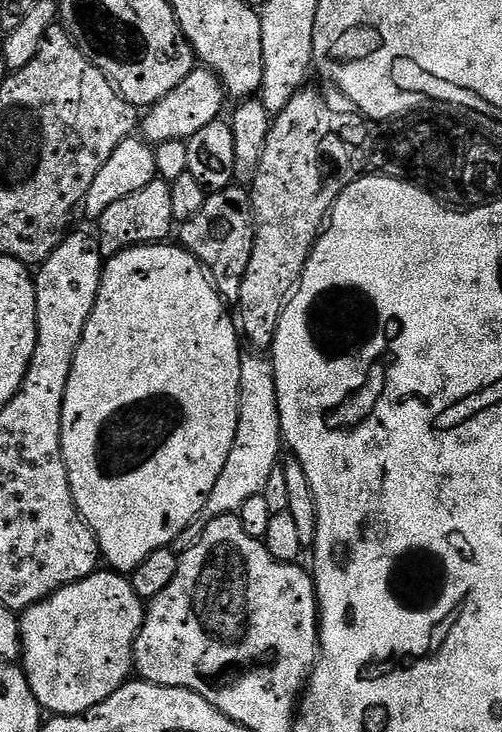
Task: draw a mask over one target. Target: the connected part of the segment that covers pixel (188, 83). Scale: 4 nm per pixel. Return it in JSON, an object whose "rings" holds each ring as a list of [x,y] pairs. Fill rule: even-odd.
{"rings":[[[197,66],[166,98],[162,98],[157,104],[151,105],[142,116],[142,136],[149,144],[161,146],[160,144],[172,144],[175,140],[186,142],[198,130],[210,126],[210,122],[221,119],[226,101],[224,83],[220,77],[210,68]],[[145,115],[145,116],[144,116]],[[144,128],[144,132],[143,132]]]}

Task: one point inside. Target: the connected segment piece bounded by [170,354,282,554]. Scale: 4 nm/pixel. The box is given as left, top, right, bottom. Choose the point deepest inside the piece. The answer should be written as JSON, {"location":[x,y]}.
{"location":[257,442]}

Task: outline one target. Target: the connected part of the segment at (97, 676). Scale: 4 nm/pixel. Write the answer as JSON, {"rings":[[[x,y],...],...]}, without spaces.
{"rings":[[[115,570],[94,571],[86,579],[62,586],[57,592],[51,592],[45,600],[39,600],[34,606],[25,608],[19,617],[22,667],[30,682],[30,690],[34,690],[34,698],[39,702],[41,709],[52,716],[77,716],[94,706],[98,706],[98,702],[106,702],[106,698],[110,698],[110,694],[114,694],[124,684],[129,683],[134,672],[136,636],[140,633],[140,627],[144,625],[145,611],[145,601],[135,592],[131,579]]]}

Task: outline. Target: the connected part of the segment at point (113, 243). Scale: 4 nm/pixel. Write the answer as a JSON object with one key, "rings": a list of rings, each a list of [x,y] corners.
{"rings":[[[154,179],[150,182],[150,186],[142,186],[142,190],[134,190],[134,194],[126,194],[126,198],[118,198],[118,202],[110,202],[110,206],[102,210],[98,218],[100,253],[107,258],[116,256],[122,250],[130,250],[134,246],[167,241],[171,237],[168,236],[171,232],[173,235],[176,223],[170,196],[170,183],[167,179]]]}

